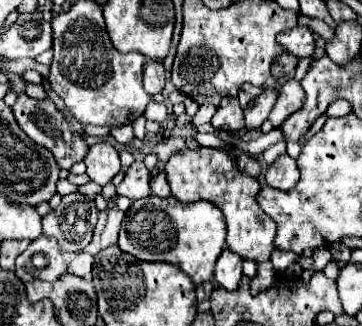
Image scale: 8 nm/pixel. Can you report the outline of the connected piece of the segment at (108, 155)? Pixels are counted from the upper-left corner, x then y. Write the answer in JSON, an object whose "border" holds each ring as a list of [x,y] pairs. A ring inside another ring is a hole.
{"border":[[[97,142],[89,148],[87,156],[85,156],[85,164],[87,164],[87,176],[105,186],[111,182],[111,178],[119,172],[121,164],[119,164],[119,152],[109,144],[109,142]]]}

